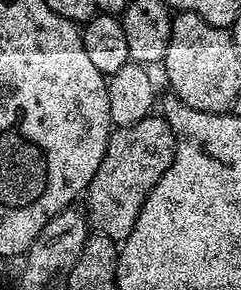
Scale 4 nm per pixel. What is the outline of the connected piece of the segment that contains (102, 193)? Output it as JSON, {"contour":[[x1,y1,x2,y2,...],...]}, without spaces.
{"contour":[[162,116,111,129,104,160,100,160,100,168,96,168,96,176,92,176,84,195,84,213,97,233,108,236,116,244,125,242,136,224,136,216,140,216,140,208,144,208,144,200,156,188,160,176,168,172,177,143,174,129]]}

